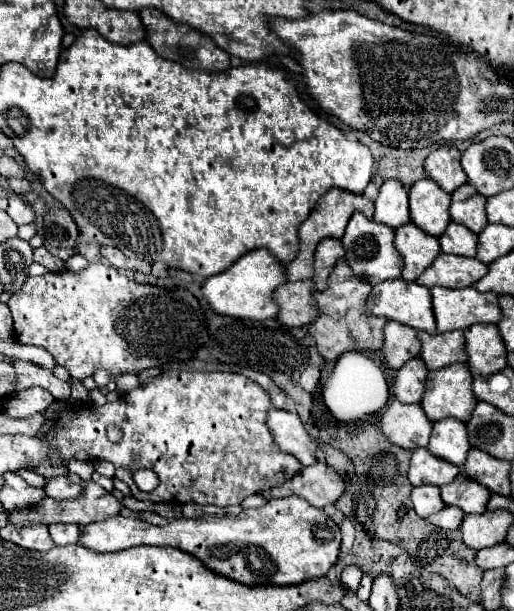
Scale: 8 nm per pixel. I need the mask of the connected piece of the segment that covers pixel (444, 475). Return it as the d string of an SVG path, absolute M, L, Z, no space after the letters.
M418 447L414 449L414 455L410 459L410 471L408 471L408 479L410 483L416 485L446 485L452 483L452 479L460 473L460 469L446 461L446 459L438 459L436 455L432 455L426 447Z

